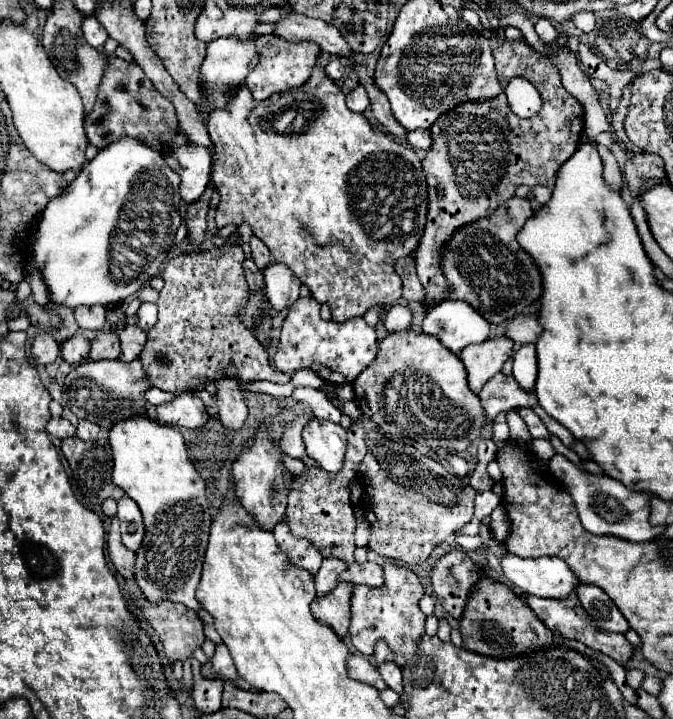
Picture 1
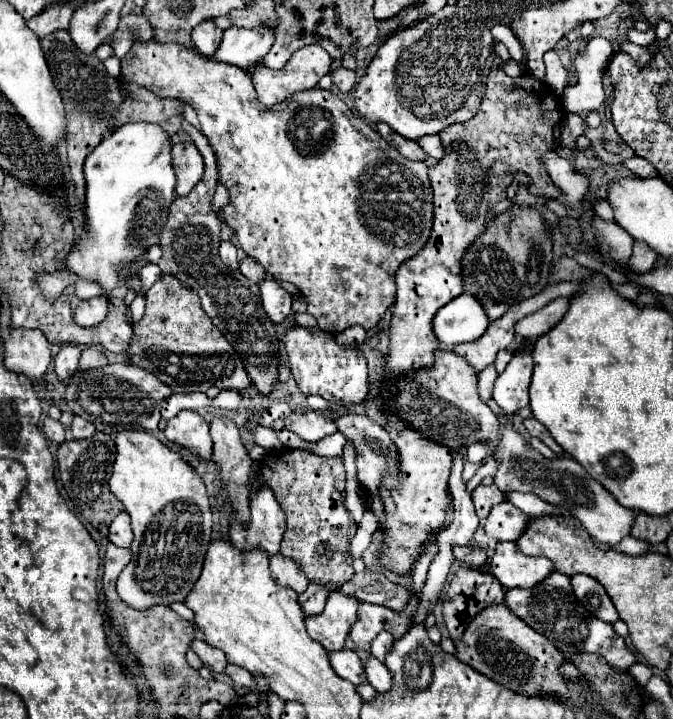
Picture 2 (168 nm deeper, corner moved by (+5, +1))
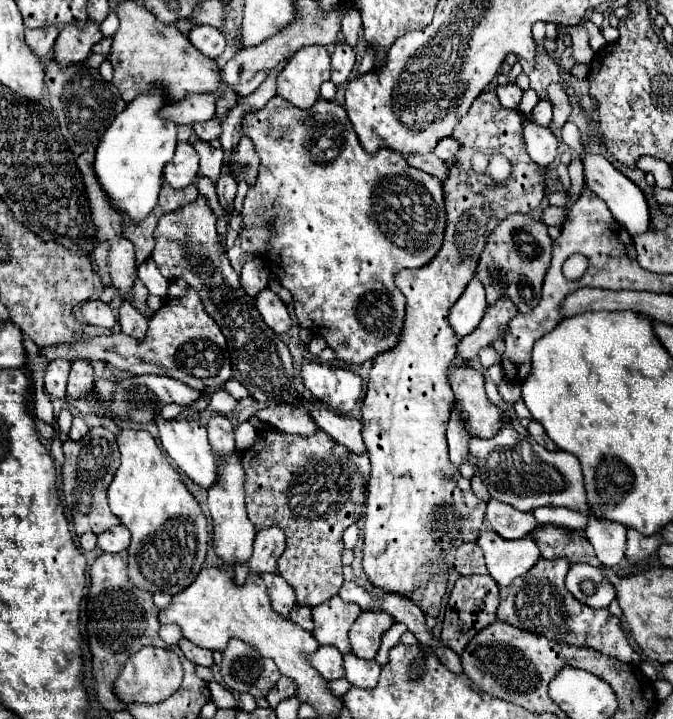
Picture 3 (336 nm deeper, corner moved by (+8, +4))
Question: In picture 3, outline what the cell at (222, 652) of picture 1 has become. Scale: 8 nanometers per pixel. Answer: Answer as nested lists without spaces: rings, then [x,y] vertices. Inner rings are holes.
[[[184,637],[180,639],[178,647],[180,647],[182,653],[186,655],[186,659],[192,661],[192,663],[202,665],[202,667],[212,667],[212,665],[214,665],[214,661],[212,661],[212,651],[210,651],[210,649],[202,649],[202,647],[190,643],[190,641],[184,639]]]

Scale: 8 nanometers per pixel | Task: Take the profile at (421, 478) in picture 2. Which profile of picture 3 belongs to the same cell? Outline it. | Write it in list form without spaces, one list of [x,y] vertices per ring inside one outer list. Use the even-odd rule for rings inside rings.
[[[482,93],[470,107],[470,111],[460,119],[454,129],[454,139],[462,143],[456,153],[458,163],[450,169],[444,181],[448,227],[444,235],[444,245],[440,253],[420,269],[404,269],[396,275],[396,285],[406,297],[406,321],[400,343],[374,359],[370,371],[370,381],[366,387],[366,397],[362,403],[362,437],[370,455],[372,471],[368,479],[368,499],[364,511],[364,549],[362,549],[362,569],[368,581],[386,593],[408,593],[416,605],[430,617],[438,617],[442,597],[446,593],[448,577],[438,577],[448,573],[446,553],[456,549],[460,543],[476,541],[482,527],[484,503],[472,493],[470,481],[464,479],[458,469],[448,459],[446,443],[446,423],[452,411],[454,393],[448,381],[448,369],[456,359],[458,337],[448,323],[448,311],[464,293],[468,281],[476,273],[476,263],[484,251],[484,243],[492,229],[514,213],[530,213],[540,205],[546,193],[546,173],[542,167],[532,163],[524,147],[522,135],[522,115],[516,109],[504,109],[496,93]],[[476,153],[494,155],[500,153],[510,159],[512,173],[502,183],[490,183],[488,175],[474,175],[470,159]]]

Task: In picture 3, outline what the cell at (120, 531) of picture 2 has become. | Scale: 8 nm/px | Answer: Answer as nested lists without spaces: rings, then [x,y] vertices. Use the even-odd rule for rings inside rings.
[[[122,525],[98,535],[98,549],[104,553],[120,553],[130,545],[130,531]]]

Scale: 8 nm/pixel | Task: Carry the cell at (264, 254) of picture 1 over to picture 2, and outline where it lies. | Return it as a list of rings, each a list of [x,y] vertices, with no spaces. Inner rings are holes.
[[[245,256],[245,258],[241,260],[239,270],[241,270],[253,284],[257,284],[257,282],[261,282],[261,280],[265,278],[265,270],[263,270],[263,268],[259,266],[259,262],[255,262],[251,256]]]

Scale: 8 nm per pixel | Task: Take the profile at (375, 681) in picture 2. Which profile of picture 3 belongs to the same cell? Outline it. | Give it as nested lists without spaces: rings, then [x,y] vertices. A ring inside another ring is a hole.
[[[354,653],[344,655],[344,679],[350,685],[374,689],[378,683],[378,675],[380,675],[380,667],[376,661],[358,659]]]

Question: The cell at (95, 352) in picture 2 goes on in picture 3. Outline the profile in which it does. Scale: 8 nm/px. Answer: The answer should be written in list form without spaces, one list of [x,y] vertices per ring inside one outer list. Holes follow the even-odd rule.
[[[76,359],[72,363],[66,395],[70,399],[88,399],[88,395],[92,395],[92,387],[94,387],[94,375],[92,373],[94,373],[94,369],[88,361]]]

